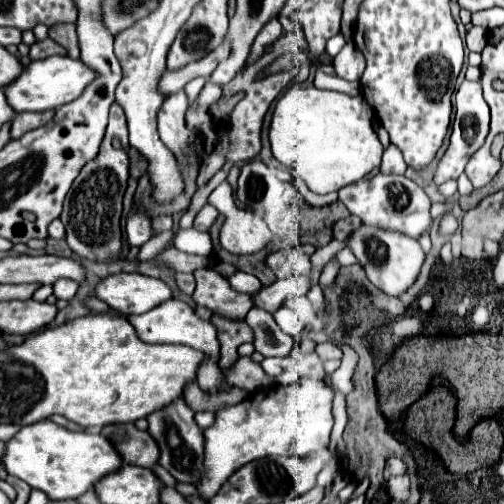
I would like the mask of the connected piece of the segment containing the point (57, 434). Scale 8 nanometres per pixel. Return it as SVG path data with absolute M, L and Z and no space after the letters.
M49 420L23 426L9 442L3 464L11 476L25 480L31 488L45 492L51 500L75 500L97 484L97 480L121 470L125 460L101 436L101 432L67 430Z

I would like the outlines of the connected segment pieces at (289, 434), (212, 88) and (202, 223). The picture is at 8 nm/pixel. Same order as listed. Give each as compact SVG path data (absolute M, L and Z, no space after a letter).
M291 351L294 361L267 388L259 388L245 396L235 406L221 408L205 436L205 490L199 490L203 500L217 494L221 484L241 466L267 456L307 456L329 446L333 430L333 390L324 381L324 368L312 360L303 360L300 351Z
M205 84L205 88L201 90L201 96L199 96L199 102L205 104L205 106L211 106L213 102L217 102L221 98L221 92L223 92L223 86L219 84Z
M205 204L205 206L199 210L199 214L195 216L193 226L195 226L197 230L209 230L209 226L215 222L217 214L219 214L217 208L213 208L211 204Z

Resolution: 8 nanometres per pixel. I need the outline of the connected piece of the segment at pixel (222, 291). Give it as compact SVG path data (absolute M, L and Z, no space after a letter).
M199 268L193 274L197 280L193 300L201 306L207 306L211 312L223 314L233 320L241 320L253 308L251 296L233 290L227 278L223 278L219 272L211 268Z

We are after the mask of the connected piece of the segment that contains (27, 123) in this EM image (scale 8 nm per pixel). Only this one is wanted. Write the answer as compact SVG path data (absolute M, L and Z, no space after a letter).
M47 110L47 112L21 112L15 116L15 120L11 122L11 138L19 138L23 136L25 132L29 130L35 130L39 126L45 126L51 118L53 118L53 110Z

